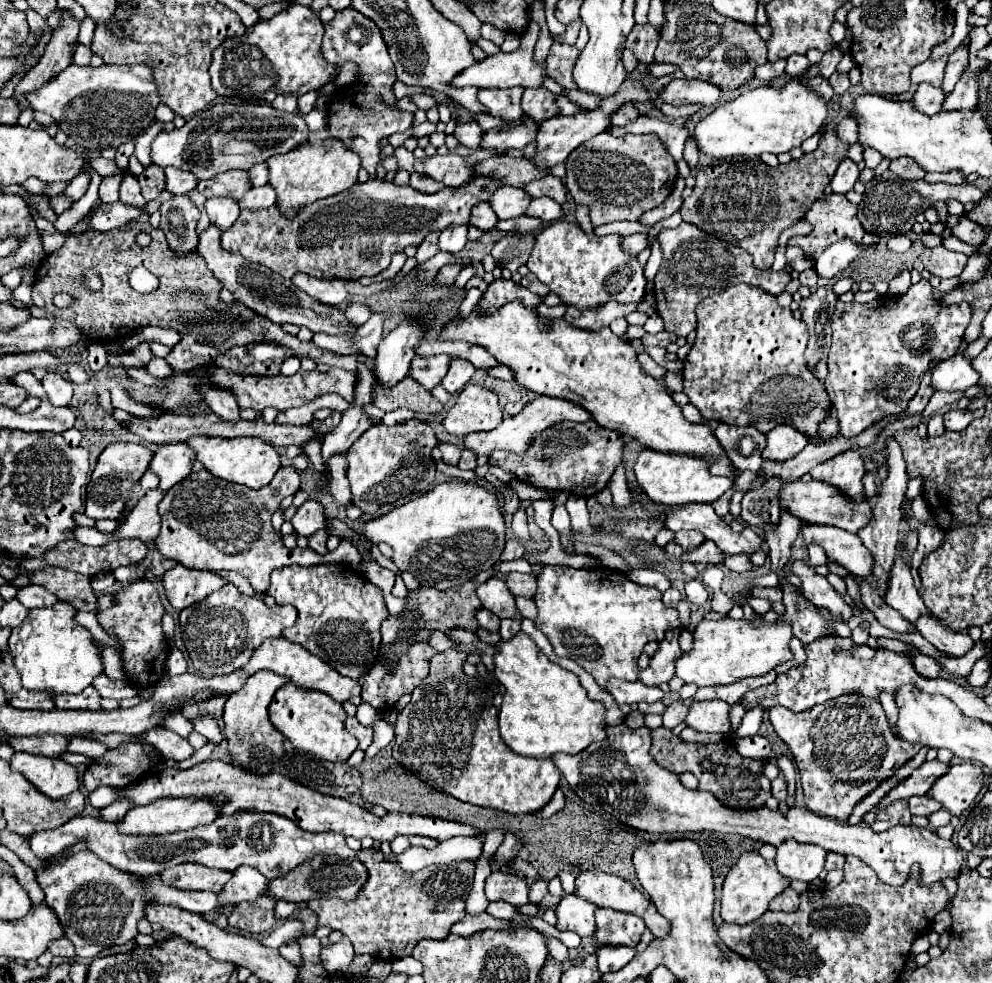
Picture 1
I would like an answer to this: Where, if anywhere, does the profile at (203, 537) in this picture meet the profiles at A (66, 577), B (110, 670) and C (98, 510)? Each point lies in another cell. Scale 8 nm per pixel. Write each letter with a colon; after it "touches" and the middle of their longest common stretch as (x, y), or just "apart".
A: apart
B: apart
C: apart

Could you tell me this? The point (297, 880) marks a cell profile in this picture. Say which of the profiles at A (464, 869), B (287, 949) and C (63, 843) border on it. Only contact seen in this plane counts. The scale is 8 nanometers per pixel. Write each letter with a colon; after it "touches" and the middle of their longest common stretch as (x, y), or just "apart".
A: touches (358, 891)
B: apart
C: touches (311, 858)

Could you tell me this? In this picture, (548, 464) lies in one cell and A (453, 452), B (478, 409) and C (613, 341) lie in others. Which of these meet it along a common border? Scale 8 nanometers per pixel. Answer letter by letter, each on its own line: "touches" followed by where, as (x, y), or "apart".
A: apart
B: apart
C: touches (607, 428)

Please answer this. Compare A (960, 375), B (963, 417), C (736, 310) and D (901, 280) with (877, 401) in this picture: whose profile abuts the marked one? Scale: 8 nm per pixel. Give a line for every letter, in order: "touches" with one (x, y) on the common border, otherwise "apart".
A: touches (943, 360)
B: apart
C: touches (828, 395)
D: touches (900, 294)

